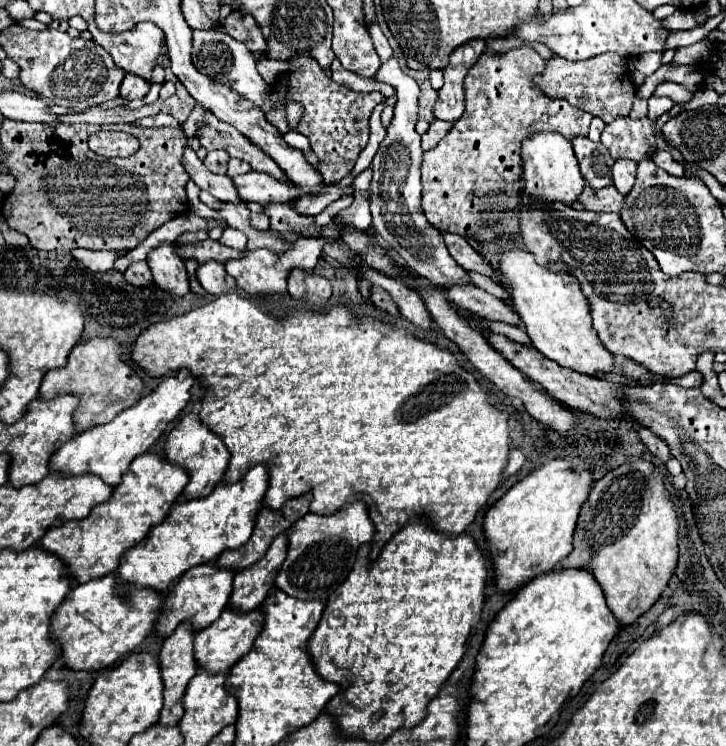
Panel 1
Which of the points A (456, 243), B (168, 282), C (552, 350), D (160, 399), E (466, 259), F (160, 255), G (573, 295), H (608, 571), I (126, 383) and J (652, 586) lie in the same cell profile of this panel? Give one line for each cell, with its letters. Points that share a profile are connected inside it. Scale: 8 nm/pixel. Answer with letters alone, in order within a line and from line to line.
A E
B F
C G
D
H J
I

